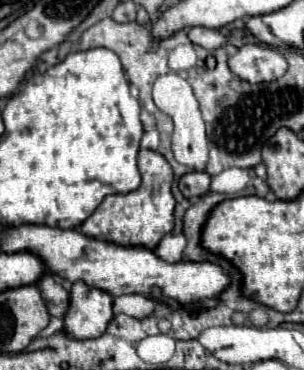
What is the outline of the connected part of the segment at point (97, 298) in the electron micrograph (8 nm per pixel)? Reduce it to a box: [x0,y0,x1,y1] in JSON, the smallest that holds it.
[65,281,113,337]

